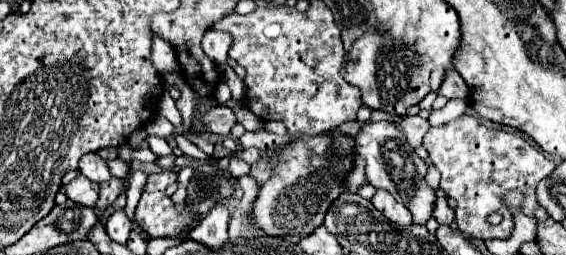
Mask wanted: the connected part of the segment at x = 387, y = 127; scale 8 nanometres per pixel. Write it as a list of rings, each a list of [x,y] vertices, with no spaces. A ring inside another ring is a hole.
[[[376,121],[376,123],[364,125],[360,129],[360,133],[356,135],[356,151],[366,161],[366,179],[368,179],[368,183],[374,185],[376,189],[390,191],[400,203],[404,203],[408,207],[408,211],[414,217],[414,223],[424,225],[432,215],[436,197],[424,181],[426,163],[416,155],[414,147],[408,145],[406,135],[396,127],[396,123]]]

